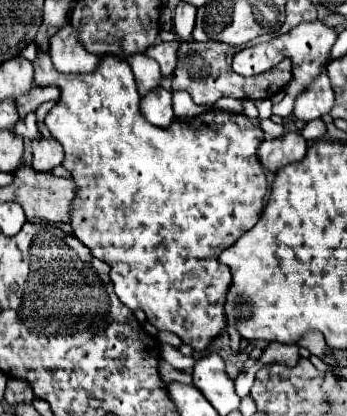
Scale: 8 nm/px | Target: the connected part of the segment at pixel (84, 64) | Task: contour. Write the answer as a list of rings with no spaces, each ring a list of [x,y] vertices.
[[[67,24],[59,28],[57,36],[51,36],[51,60],[55,70],[63,74],[89,74],[99,66],[99,56],[89,54],[77,40],[77,32]]]

